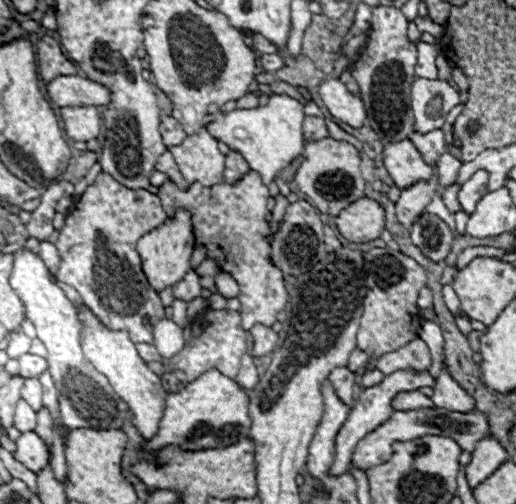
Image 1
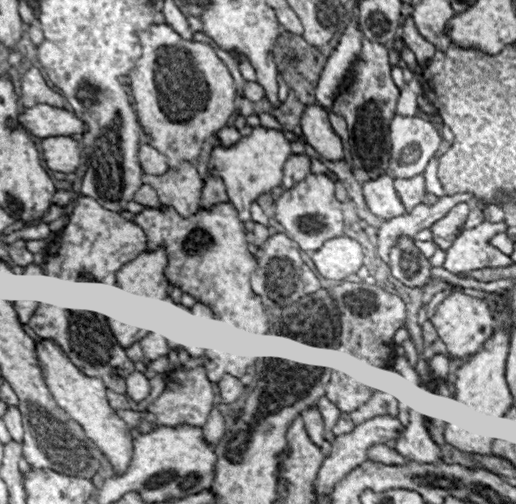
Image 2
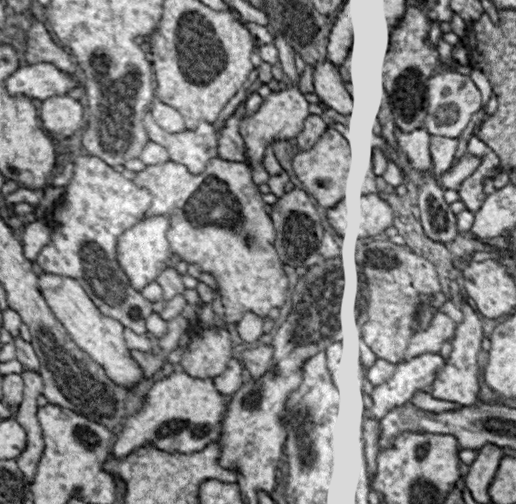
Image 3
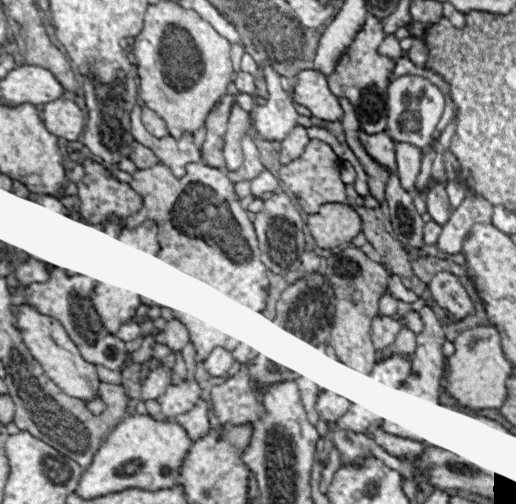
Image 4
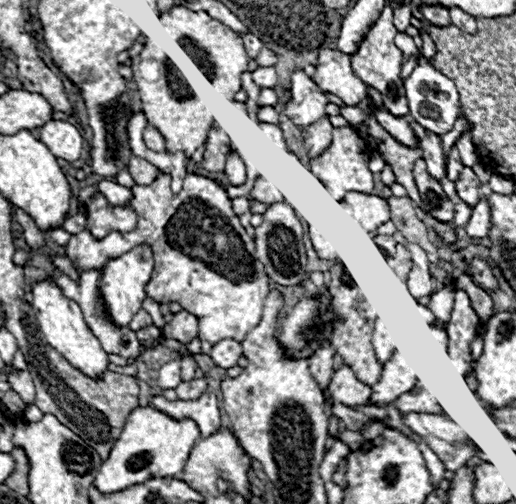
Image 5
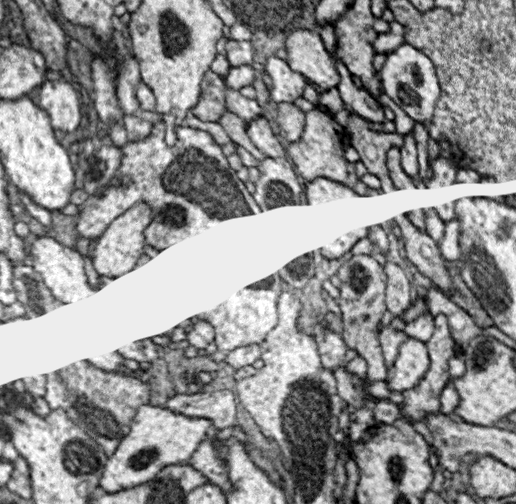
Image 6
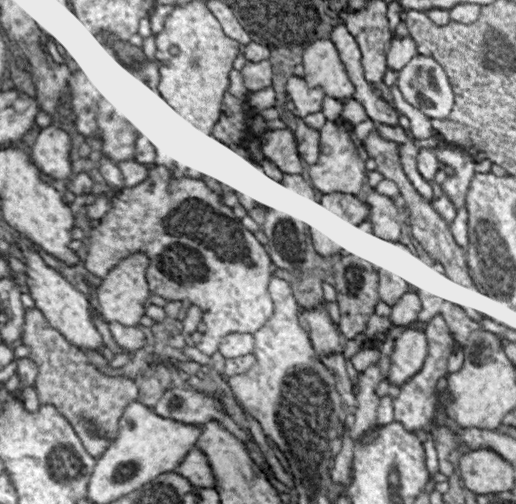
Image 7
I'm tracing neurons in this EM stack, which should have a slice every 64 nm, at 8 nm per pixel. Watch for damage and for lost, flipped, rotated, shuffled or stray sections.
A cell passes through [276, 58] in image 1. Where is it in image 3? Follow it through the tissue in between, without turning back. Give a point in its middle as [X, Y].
[270, 54]

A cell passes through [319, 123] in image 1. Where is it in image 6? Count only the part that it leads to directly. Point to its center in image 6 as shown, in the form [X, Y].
[291, 119]

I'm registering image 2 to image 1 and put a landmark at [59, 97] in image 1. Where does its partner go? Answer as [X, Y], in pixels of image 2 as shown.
[42, 125]

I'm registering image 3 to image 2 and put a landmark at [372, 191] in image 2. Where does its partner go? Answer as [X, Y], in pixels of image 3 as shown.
[409, 147]

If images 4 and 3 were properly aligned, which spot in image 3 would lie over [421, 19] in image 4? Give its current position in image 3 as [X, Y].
[461, 17]

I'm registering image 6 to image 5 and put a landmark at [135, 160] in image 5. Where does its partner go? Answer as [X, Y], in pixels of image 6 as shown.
[132, 120]

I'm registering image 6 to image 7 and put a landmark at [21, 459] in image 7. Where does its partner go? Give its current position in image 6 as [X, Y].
[32, 452]

